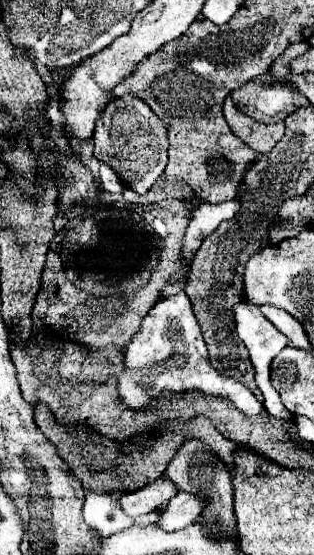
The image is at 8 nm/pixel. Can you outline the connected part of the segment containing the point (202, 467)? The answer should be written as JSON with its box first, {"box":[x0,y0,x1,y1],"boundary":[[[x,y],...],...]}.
{"box":[165,441,237,539],"boundary":[[[185,441],[183,447],[177,451],[177,455],[173,457],[173,461],[169,463],[165,477],[179,489],[179,491],[187,491],[193,493],[197,497],[201,497],[205,501],[205,509],[201,513],[201,521],[209,533],[213,531],[213,523],[217,523],[217,531],[213,533],[213,537],[229,537],[229,539],[237,539],[237,519],[235,519],[235,511],[233,511],[233,485],[231,485],[231,475],[225,467],[225,463],[221,463],[207,445],[203,445],[201,441]]]}

